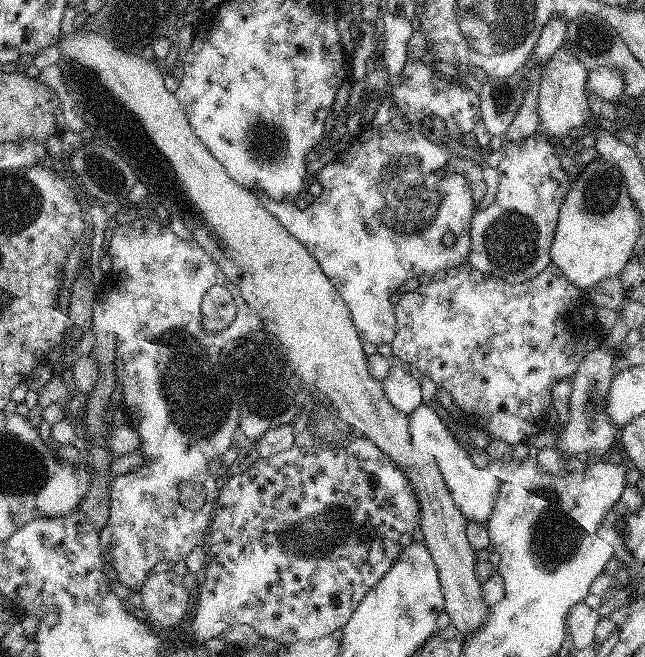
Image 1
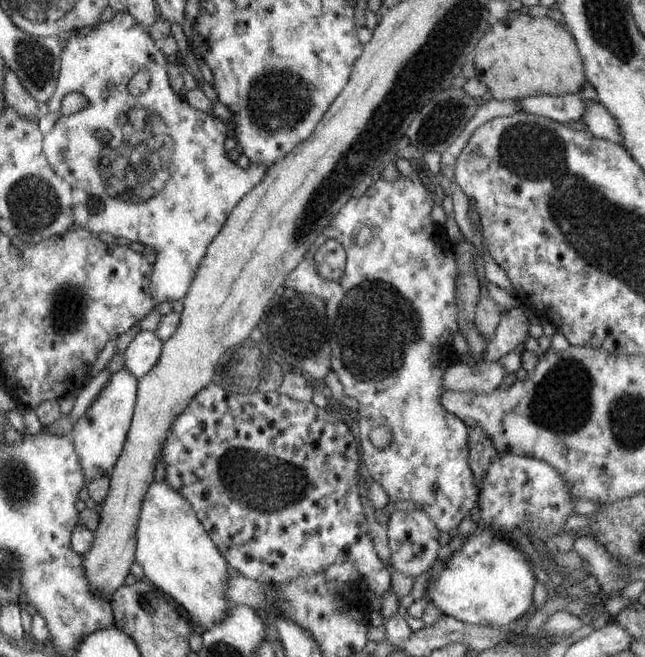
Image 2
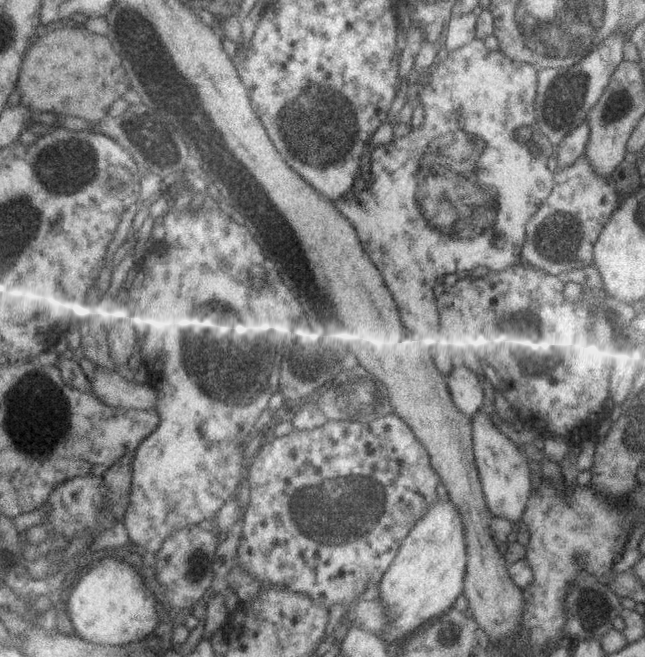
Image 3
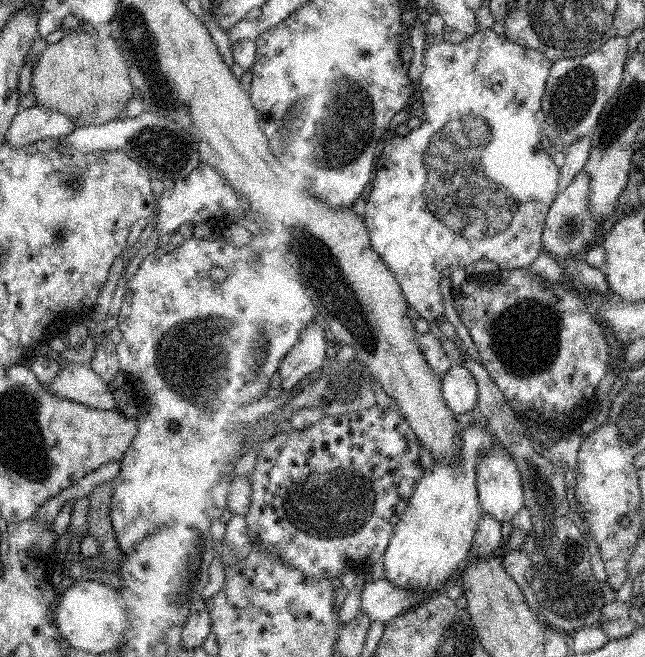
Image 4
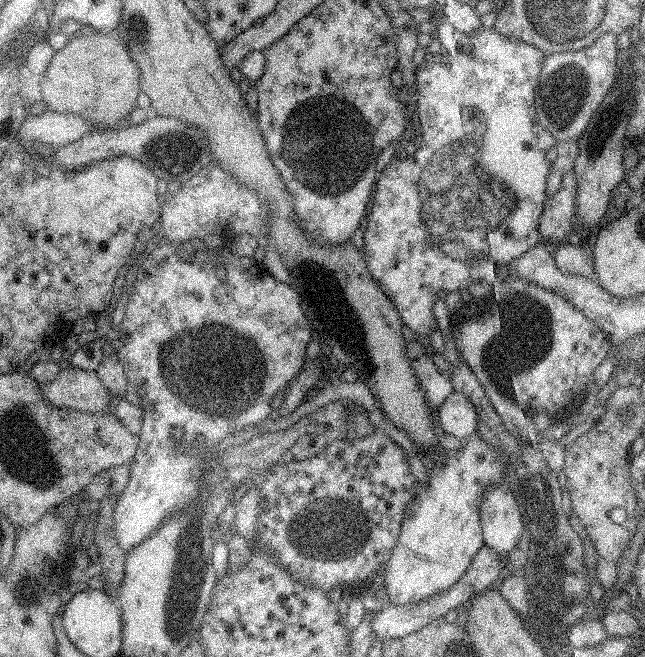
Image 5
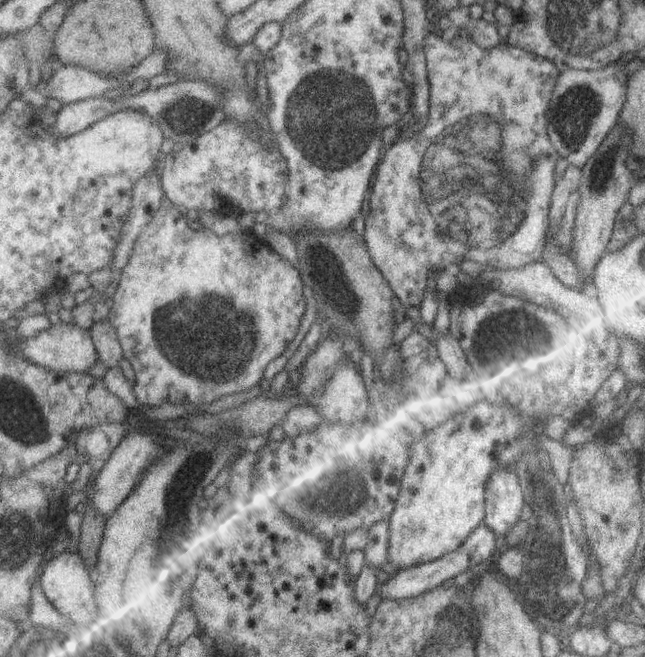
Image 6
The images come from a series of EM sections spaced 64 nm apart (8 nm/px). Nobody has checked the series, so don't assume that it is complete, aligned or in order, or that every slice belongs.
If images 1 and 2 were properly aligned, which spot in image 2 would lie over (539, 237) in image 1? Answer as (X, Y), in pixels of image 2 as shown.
(4, 201)

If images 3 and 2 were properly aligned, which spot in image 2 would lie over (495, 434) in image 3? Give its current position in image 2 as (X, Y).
(110, 400)

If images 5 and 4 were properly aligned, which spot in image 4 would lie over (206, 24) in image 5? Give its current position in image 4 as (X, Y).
(199, 18)

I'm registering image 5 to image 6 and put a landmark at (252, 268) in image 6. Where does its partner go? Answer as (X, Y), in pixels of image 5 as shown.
(254, 300)

